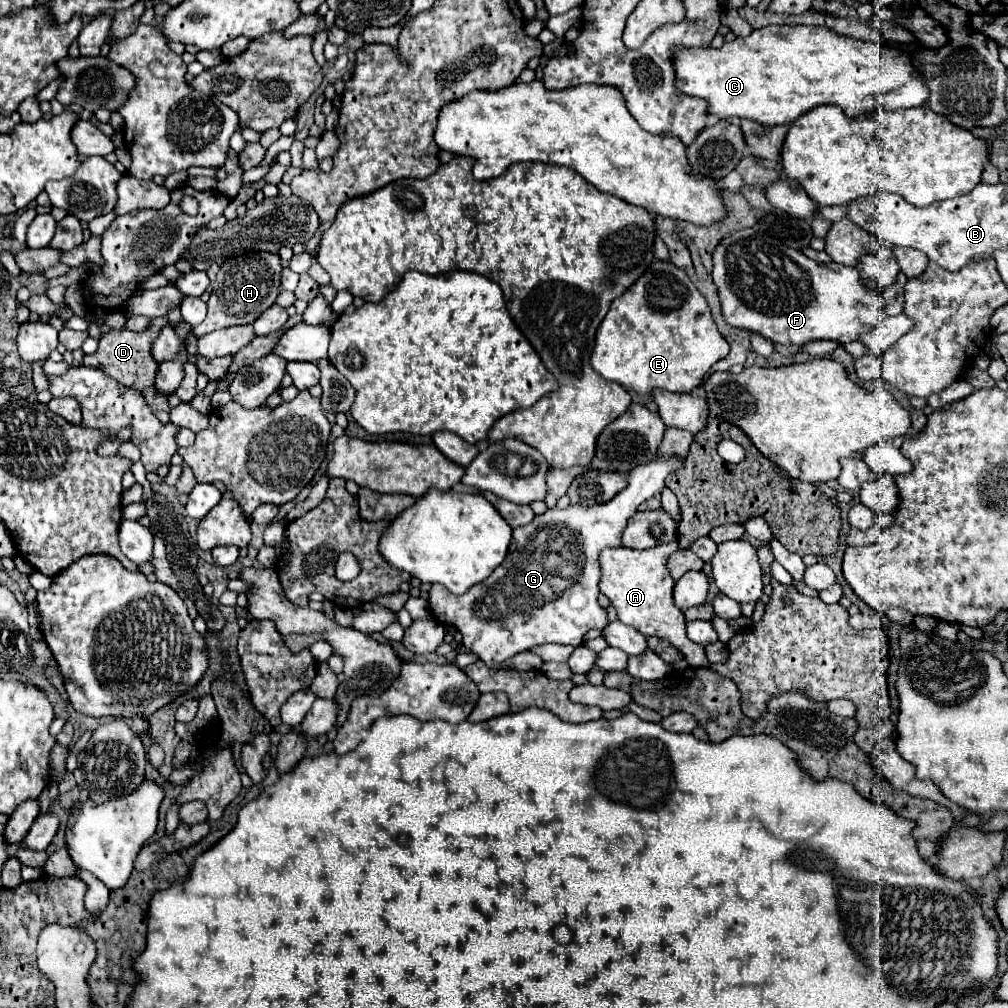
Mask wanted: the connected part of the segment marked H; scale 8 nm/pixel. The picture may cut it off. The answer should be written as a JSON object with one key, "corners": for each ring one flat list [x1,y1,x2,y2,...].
{"corners":[[246,253,240,257,226,259,220,267,210,299,208,299,208,315,206,319,192,327,194,337,204,337,210,331,232,327,232,325,248,325,258,319,270,305,274,305,280,287,280,257,272,253]]}

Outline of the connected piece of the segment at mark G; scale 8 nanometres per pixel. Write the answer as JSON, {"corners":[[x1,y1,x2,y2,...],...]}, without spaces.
{"corners":[[680,457,642,465,628,473,628,487,612,501,594,507,554,507,538,515,532,523,514,529,508,557,486,581,476,583,464,595,454,595,438,583,430,587,428,605,432,617,442,625,454,625,462,633,464,647,478,653,488,667,528,651,534,645,582,645,590,629,602,629,608,623,606,611,598,605,600,551,620,547,622,531,638,505,660,495,666,475,680,465]]}

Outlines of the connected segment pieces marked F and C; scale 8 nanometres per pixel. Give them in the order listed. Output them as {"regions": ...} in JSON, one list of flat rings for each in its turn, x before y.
{"regions":[[[740,229,720,241,714,251,714,285,722,303,724,319,732,327,742,327,746,331,760,333,772,343,782,345,804,345,810,341,830,339,836,343,856,341,862,333,874,329,886,315,884,293,874,285,864,285,856,267,846,267,838,263,820,265,808,259,802,251,794,251,782,245,778,239,756,233,754,229]],[[770,25,770,27,762,27,752,31,748,37,740,39,736,37,730,43,724,43,720,49,714,47,706,47,706,49,688,49,688,47,678,47,674,49,674,73,676,73,676,87,690,97,700,97,708,103,708,115,716,115,718,119,750,119,768,127,774,125,790,125,792,121,796,121,800,115,808,113,810,109,818,107,818,105,836,105,840,109,844,109,846,117,854,119,860,115,872,115,876,109,884,109,884,111,896,111,896,109,908,109,908,107,920,107,928,101,928,87,924,83,924,77,918,73,918,69,912,65,910,55,896,49,896,47,880,47,876,43,864,43,864,41,856,41,850,37,842,37,842,35,834,35,834,31,828,29,820,29,820,27,808,27,808,25]]]}

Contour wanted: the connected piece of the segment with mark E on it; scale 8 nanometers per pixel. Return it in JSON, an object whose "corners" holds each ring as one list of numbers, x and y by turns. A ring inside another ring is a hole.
{"corners":[[654,261,648,271,610,305,608,315,596,331,596,341,590,357,590,365,604,379,620,383,622,387,634,389,636,393,650,395,654,389,690,393,694,387,704,383,710,367,728,355,730,345,718,333,710,307,702,293,692,285,688,275,668,261]]}

